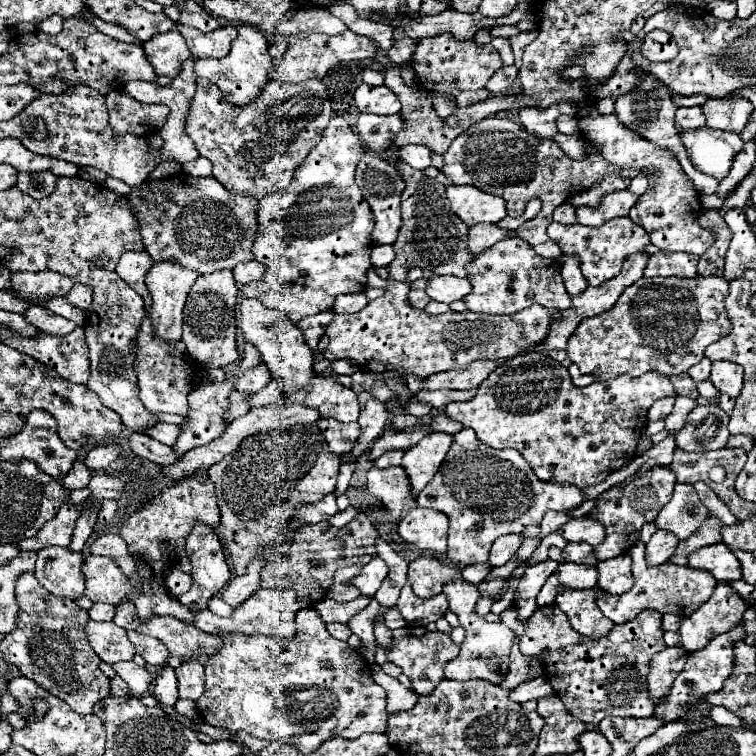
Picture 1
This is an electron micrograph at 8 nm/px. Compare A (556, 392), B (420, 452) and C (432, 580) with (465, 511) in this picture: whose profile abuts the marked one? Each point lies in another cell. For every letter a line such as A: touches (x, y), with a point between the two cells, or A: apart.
A: touches (523, 458)
B: touches (438, 468)
C: touches (454, 564)

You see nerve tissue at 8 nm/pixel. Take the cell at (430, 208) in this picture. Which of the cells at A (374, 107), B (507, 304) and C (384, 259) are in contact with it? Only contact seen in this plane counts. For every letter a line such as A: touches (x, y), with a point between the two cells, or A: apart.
A: apart
B: touches (467, 264)
C: touches (394, 255)

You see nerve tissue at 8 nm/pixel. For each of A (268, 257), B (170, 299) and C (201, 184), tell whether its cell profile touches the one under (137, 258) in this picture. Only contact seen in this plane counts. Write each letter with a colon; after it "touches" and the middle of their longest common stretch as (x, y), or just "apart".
A: apart
B: touches (147, 287)
C: touches (149, 254)

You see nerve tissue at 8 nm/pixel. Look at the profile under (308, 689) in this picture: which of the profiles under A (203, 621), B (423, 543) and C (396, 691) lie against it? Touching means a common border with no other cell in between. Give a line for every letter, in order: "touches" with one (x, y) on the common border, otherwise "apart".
A: touches (267, 635)
B: apart
C: touches (383, 690)

